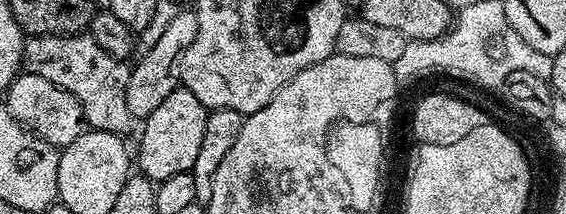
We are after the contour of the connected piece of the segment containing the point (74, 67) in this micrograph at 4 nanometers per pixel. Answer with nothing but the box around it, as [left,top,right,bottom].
[22,37,135,135]

